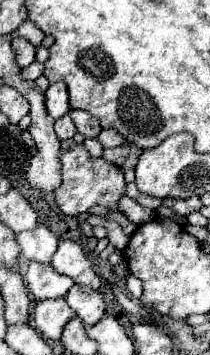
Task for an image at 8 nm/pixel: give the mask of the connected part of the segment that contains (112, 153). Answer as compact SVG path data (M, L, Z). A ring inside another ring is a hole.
M122 144L122 146L116 146L116 148L106 148L102 156L104 156L108 162L112 162L112 164L122 166L128 154L130 154L130 148L128 148L126 144Z

